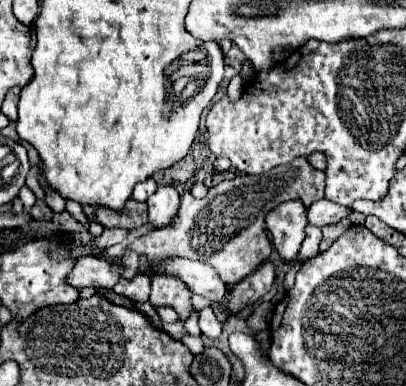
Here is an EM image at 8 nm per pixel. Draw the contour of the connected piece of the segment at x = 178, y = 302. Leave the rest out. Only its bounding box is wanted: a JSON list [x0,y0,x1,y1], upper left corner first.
[149,276,193,322]

